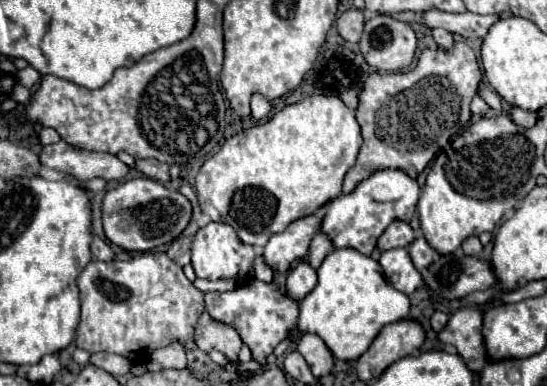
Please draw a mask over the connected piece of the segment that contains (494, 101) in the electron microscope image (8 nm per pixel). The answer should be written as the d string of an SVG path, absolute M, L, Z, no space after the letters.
M483 87L479 89L479 95L485 99L485 103L495 109L495 111L503 111L503 105L501 105L501 97L491 89L491 87Z

